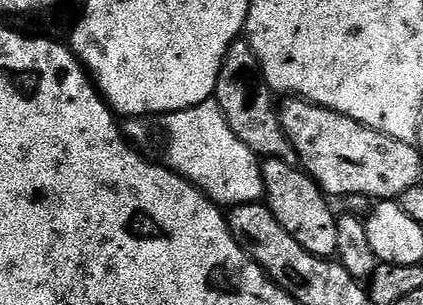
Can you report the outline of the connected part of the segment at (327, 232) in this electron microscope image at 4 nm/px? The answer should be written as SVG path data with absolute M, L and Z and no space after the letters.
M266 159L262 163L264 178L264 199L266 205L278 217L278 225L302 245L310 254L319 259L332 259L338 249L338 218L337 212L332 212L329 200L316 182L303 170L297 169L286 159Z

